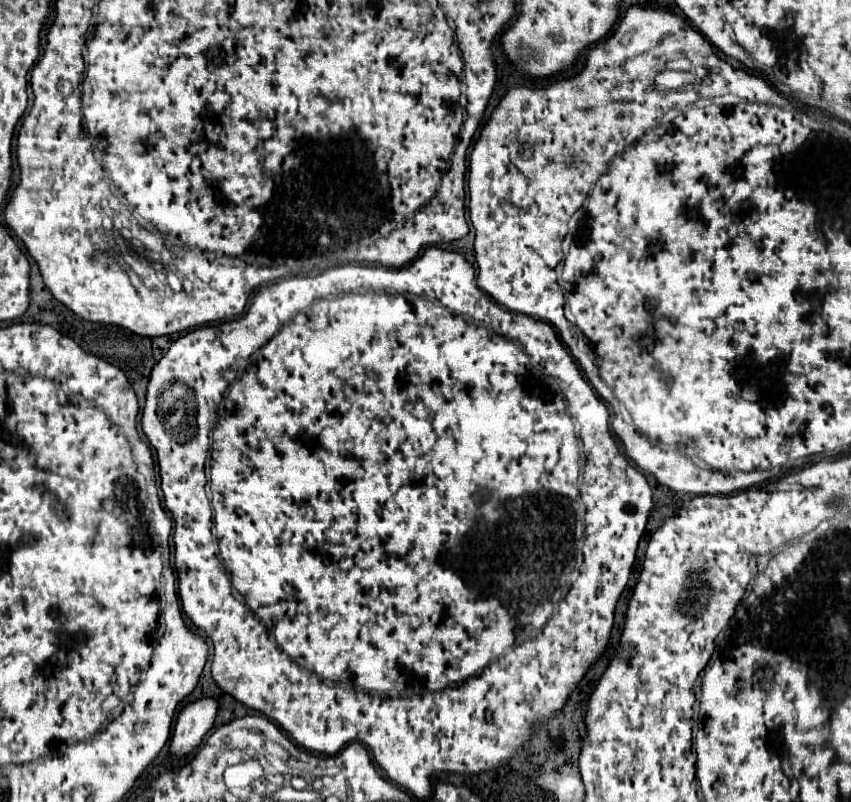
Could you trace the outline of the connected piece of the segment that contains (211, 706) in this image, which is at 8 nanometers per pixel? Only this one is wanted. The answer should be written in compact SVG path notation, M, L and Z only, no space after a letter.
M203 696L185 704L177 716L173 738L171 738L171 752L177 756L189 754L197 748L203 736L213 728L215 714L219 702L211 696Z

